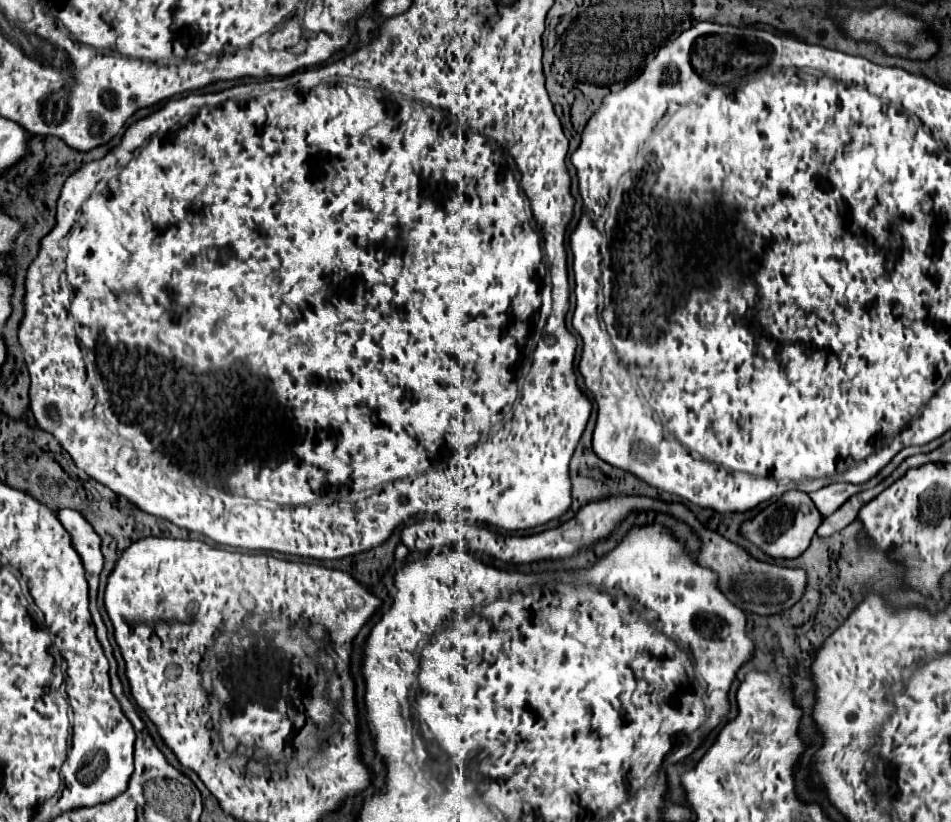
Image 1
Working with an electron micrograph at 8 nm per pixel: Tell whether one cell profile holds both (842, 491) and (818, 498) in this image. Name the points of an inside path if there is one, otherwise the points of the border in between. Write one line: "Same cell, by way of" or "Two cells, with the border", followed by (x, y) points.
Same cell, by way of (830, 490)

